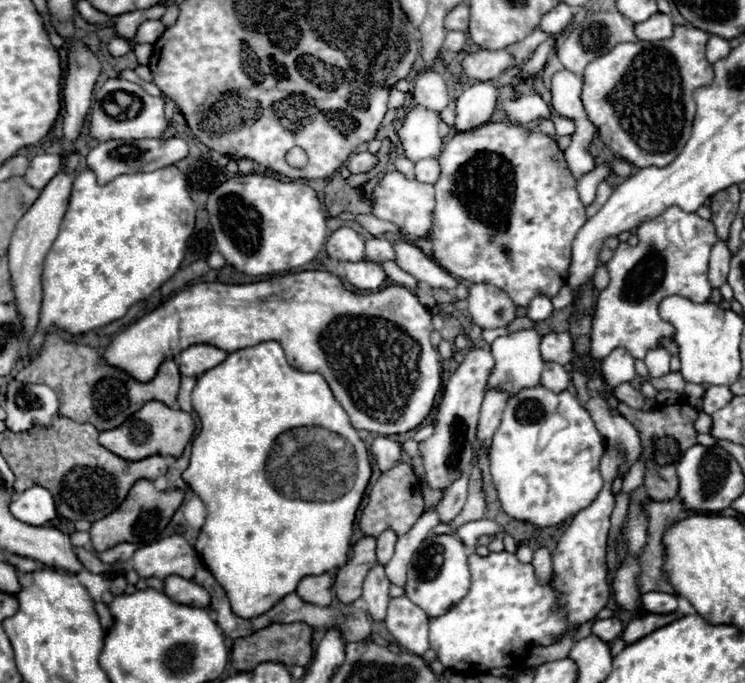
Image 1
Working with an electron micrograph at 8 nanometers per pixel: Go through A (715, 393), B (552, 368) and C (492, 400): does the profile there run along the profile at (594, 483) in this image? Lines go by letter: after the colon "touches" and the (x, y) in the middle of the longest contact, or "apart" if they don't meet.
A: apart
B: touches (550, 389)
C: touches (498, 426)

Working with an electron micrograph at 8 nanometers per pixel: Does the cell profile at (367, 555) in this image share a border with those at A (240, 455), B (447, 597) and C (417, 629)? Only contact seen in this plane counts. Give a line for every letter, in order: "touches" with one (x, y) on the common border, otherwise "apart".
A: touches (346, 562)
B: apart
C: apart

